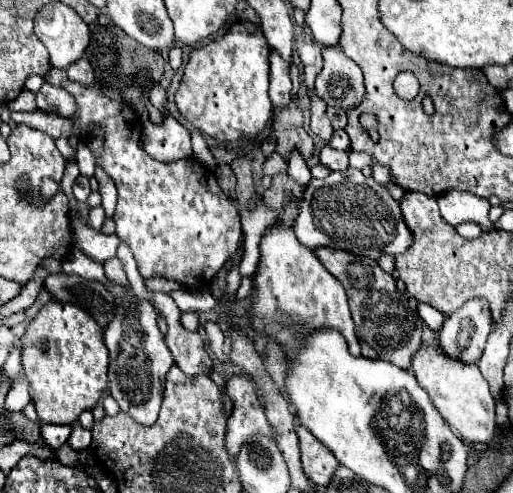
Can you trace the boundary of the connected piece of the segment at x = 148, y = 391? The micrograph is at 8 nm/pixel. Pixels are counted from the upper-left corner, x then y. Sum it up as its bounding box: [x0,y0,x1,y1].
[63,249,173,425]

